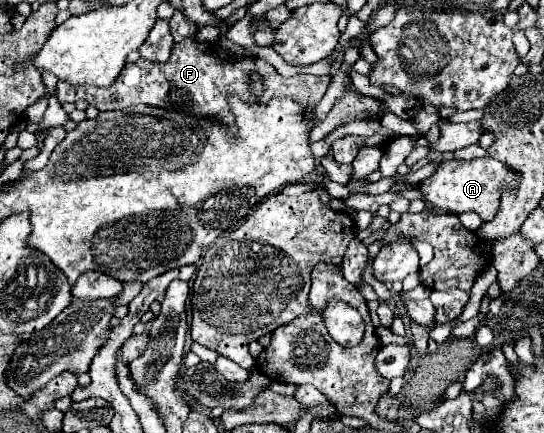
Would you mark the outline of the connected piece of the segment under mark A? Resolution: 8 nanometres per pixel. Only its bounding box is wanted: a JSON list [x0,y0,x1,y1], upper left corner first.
[420,156,518,222]

